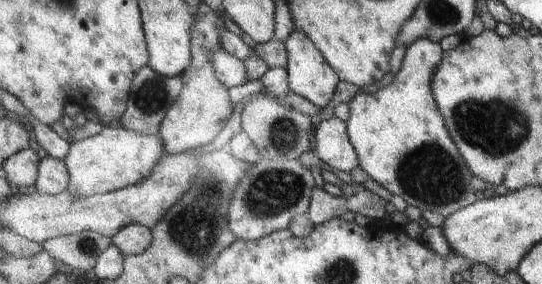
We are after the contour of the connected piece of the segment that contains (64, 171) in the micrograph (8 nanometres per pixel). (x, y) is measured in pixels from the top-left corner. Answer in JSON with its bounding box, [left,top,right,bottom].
[37,156,71,195]

